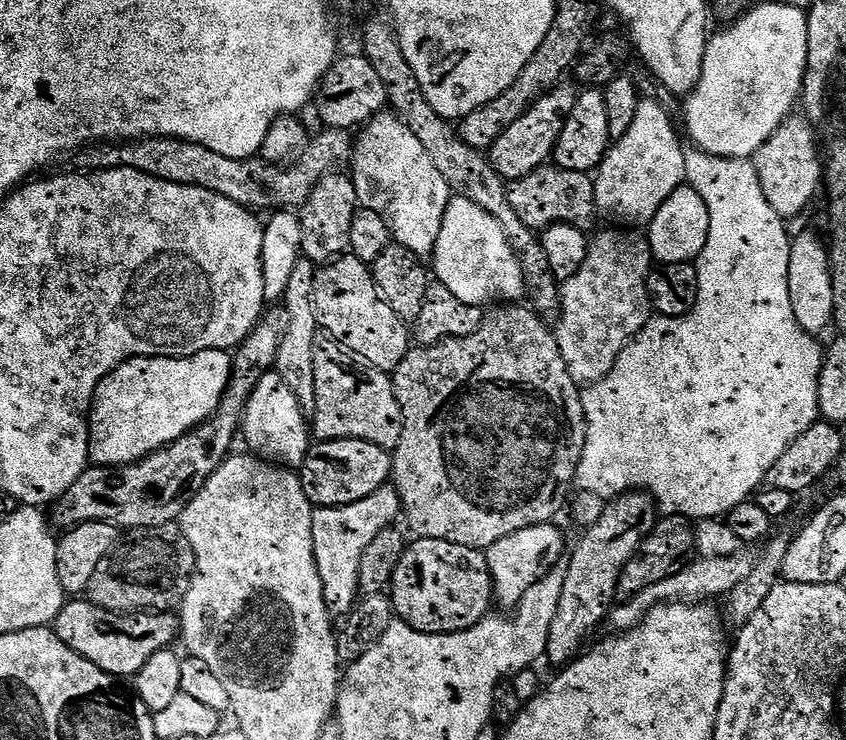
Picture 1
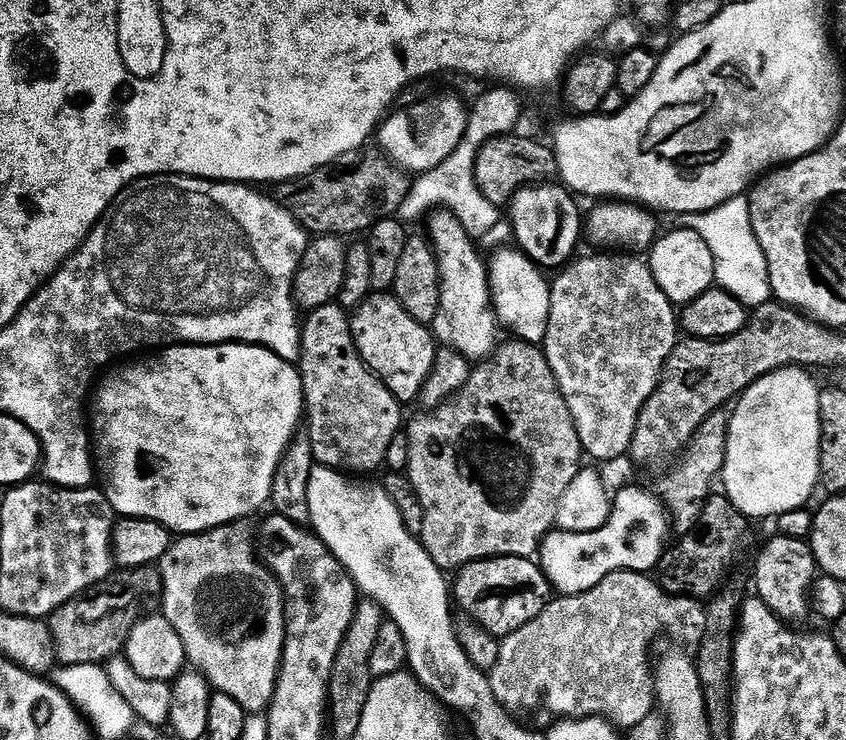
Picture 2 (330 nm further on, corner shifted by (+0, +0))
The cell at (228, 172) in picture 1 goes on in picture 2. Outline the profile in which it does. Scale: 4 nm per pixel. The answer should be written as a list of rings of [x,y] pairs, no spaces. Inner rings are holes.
[[[383,155],[368,156],[357,168],[331,176],[321,170],[279,185],[278,199],[298,223],[316,236],[348,238],[351,232],[367,233],[378,220],[395,217],[408,196],[410,180],[401,169]]]

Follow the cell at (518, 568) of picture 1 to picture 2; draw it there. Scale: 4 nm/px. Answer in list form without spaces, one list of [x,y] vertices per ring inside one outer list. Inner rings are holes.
[[[624,488],[617,496],[615,493],[606,526],[590,534],[549,532],[538,549],[538,563],[548,575],[549,584],[561,596],[582,594],[598,586],[611,572],[651,573],[654,568],[651,560],[659,561],[666,548],[664,520],[666,524],[666,509],[659,495],[651,496],[640,488]]]

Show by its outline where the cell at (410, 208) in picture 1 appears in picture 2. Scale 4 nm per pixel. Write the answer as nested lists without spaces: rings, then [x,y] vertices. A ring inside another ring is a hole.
[[[433,211],[427,224],[427,235],[440,262],[440,309],[434,325],[435,339],[469,362],[483,362],[497,351],[496,335],[502,332],[496,318],[496,305],[492,302],[489,265],[472,245],[475,244],[473,237],[451,212]]]

